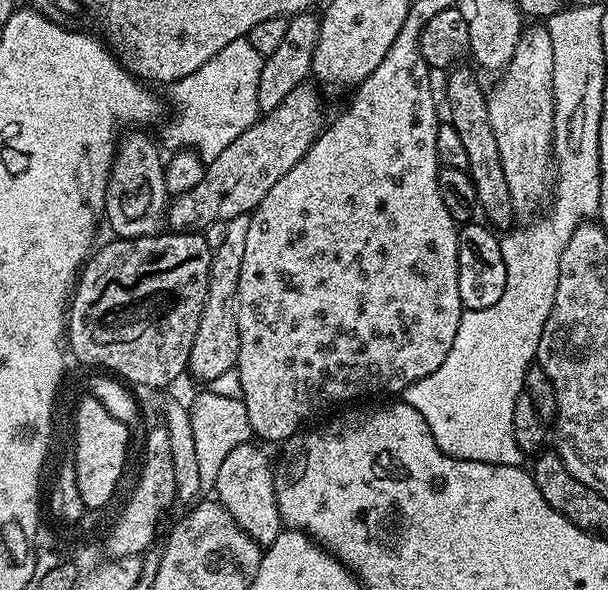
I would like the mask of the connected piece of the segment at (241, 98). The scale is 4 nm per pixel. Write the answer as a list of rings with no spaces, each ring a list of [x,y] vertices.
[[[242,37],[226,44],[218,56],[210,56],[210,60],[206,60],[198,72],[190,72],[190,76],[171,83],[172,119],[164,130],[163,149],[179,152],[187,148],[207,164],[214,161],[224,149],[230,148],[230,144],[234,144],[234,140],[238,140],[246,128],[255,124],[261,113],[258,76],[264,60],[265,55],[260,54],[247,37]]]

